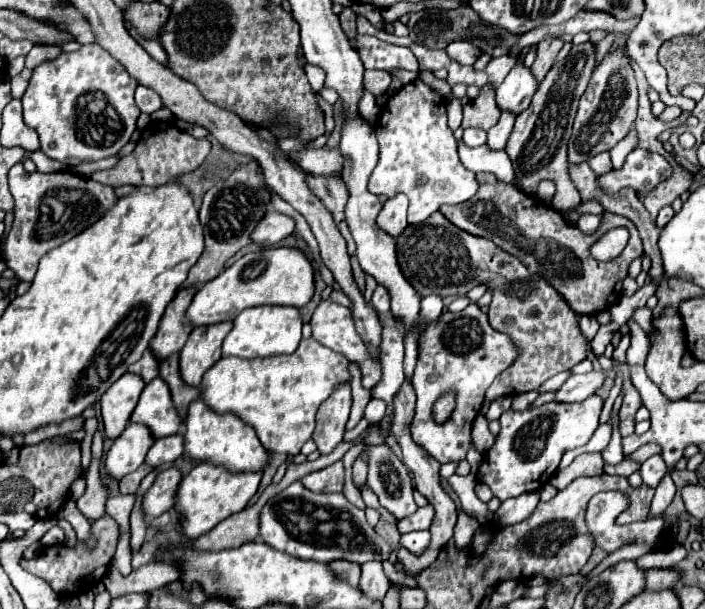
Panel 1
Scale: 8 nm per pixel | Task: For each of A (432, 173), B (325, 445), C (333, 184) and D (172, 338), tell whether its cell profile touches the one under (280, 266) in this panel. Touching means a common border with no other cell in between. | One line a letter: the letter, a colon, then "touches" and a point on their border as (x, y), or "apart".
A: apart
B: apart
C: apart
D: touches (188, 306)

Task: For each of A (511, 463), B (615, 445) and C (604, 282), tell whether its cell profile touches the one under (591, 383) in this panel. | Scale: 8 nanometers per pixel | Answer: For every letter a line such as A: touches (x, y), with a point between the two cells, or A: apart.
A: touches (575, 401)
B: apart
C: apart

